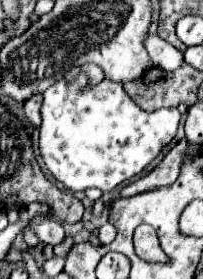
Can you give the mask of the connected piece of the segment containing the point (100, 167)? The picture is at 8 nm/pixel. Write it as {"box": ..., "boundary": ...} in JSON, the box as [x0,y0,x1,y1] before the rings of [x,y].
{"box":[40,74,180,192],"boundary":[[[78,74],[72,82],[58,80],[44,92],[42,126],[40,126],[40,154],[52,176],[64,184],[70,192],[84,192],[86,188],[100,188],[102,192],[114,190],[124,180],[140,174],[164,146],[176,136],[180,122],[178,108],[162,108],[158,112],[144,112],[126,94],[120,82],[102,80],[96,86],[88,86],[88,76]]]}

